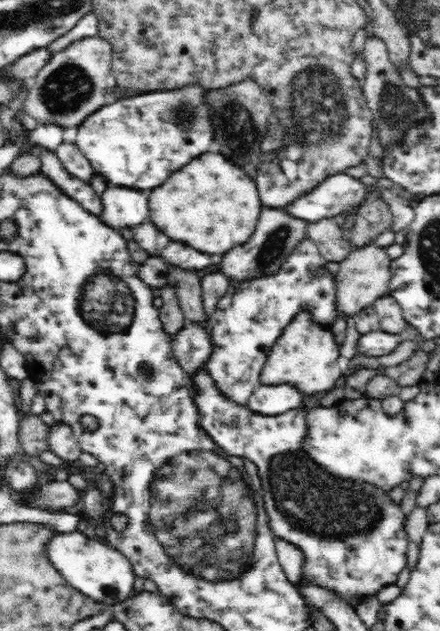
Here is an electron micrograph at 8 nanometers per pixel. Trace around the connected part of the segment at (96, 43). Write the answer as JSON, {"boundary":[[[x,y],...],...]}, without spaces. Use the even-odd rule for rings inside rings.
{"boundary":[[[95,36],[73,40],[67,48],[55,53],[29,84],[24,108],[39,124],[58,124],[66,128],[79,126],[84,118],[107,105],[107,90],[112,83],[112,44]]]}

